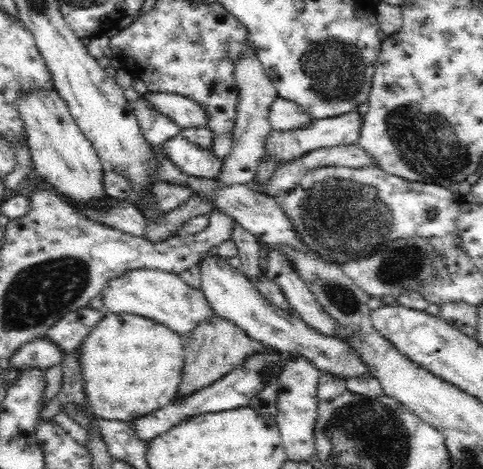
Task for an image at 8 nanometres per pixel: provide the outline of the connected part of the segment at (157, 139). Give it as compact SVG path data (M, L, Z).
M146 94L140 95L136 101L132 102L132 112L138 120L143 137L152 146L159 147L160 143L164 143L166 139L181 133L179 125L164 111L156 109L155 105L149 102Z

